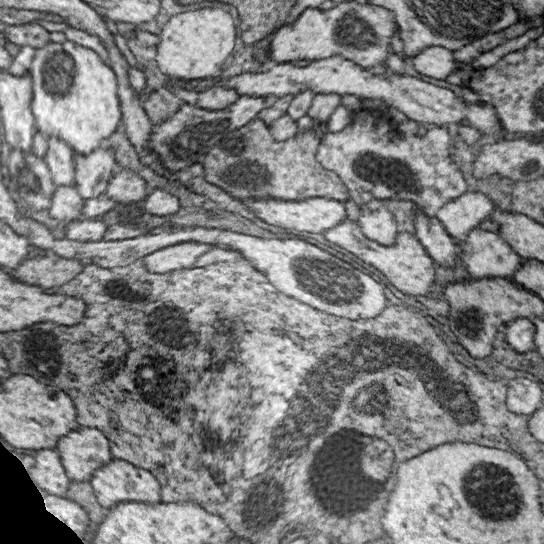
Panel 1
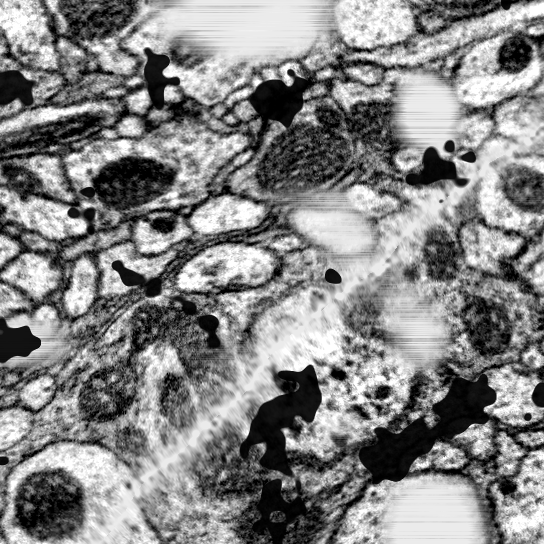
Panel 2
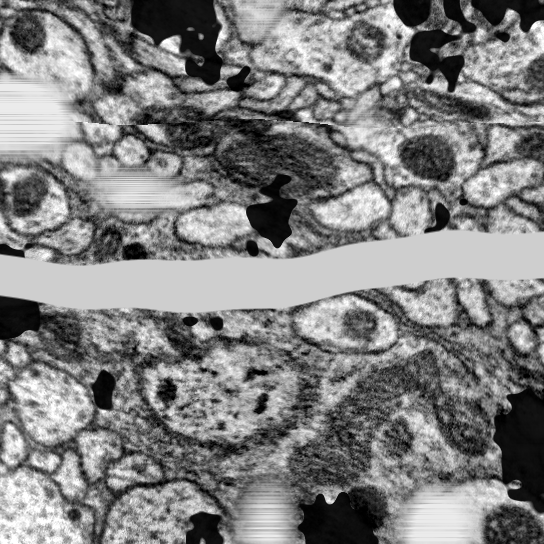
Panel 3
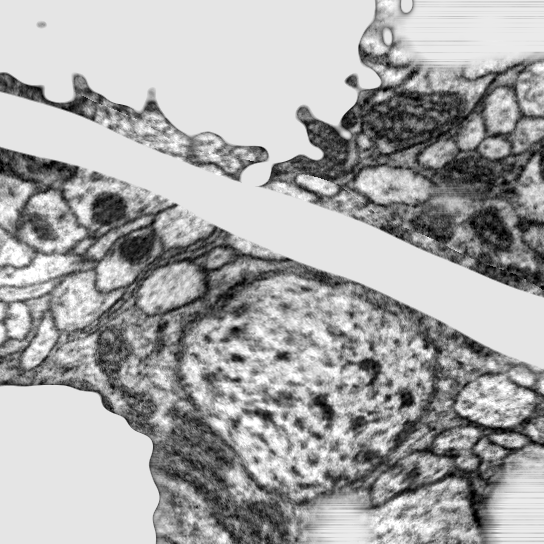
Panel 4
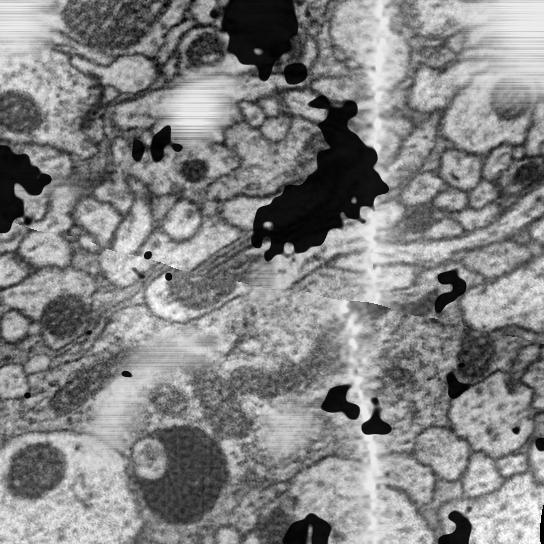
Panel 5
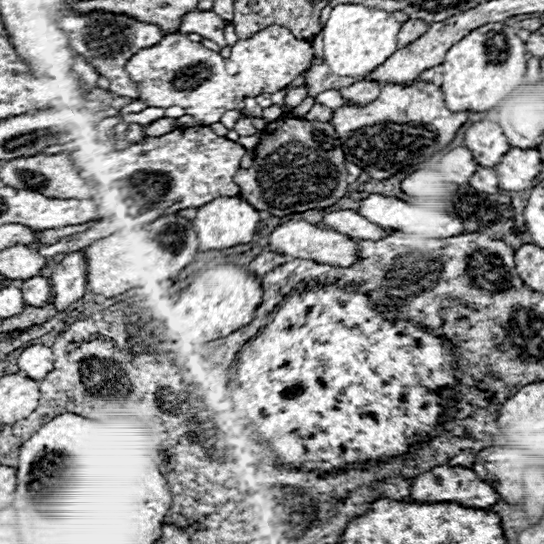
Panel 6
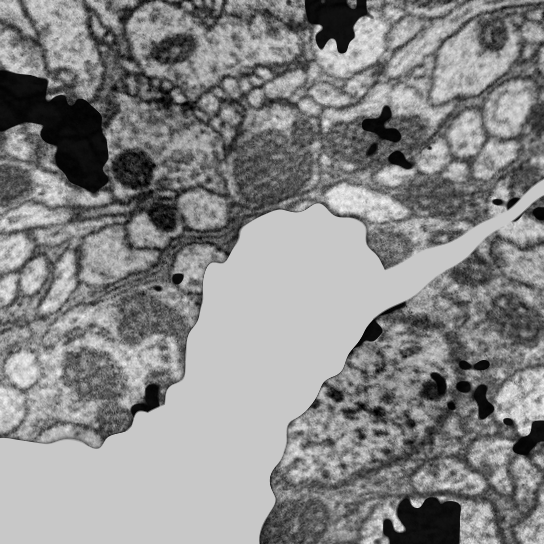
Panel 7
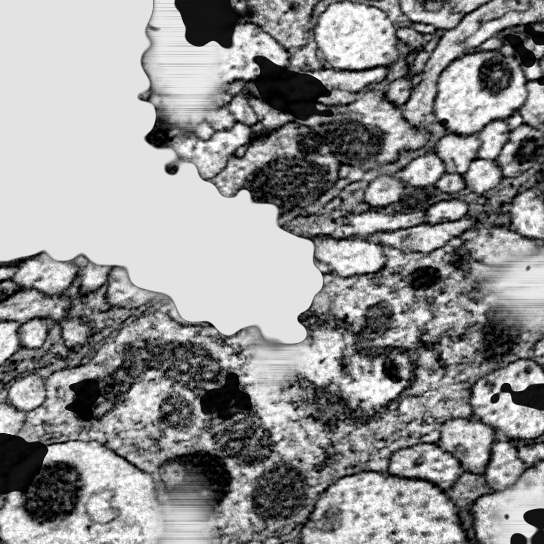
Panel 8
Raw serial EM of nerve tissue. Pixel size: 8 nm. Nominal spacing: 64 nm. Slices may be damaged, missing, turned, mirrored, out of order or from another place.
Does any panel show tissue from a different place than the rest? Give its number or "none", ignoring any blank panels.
none

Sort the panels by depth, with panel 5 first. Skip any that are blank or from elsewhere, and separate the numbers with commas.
5, 1, 8, 3, 2, 6, 7, 4

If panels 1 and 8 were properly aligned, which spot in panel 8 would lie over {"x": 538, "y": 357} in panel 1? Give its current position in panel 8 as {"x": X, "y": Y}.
{"x": 14, "y": 357}

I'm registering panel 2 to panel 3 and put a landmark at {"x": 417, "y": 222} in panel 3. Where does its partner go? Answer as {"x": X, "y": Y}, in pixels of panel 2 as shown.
{"x": 152, "y": 238}

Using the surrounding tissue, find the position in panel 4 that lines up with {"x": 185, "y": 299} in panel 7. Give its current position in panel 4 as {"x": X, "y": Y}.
{"x": 150, "y": 324}

